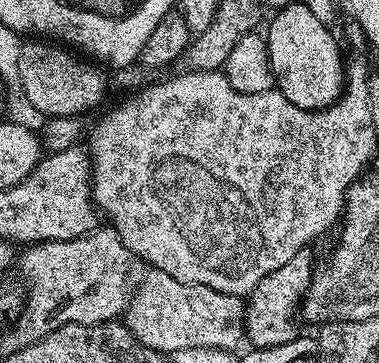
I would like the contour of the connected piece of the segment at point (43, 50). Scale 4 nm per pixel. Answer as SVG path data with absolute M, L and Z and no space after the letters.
M48 40L28 41L21 45L18 56L18 86L25 100L34 104L38 112L51 117L84 116L87 110L94 109L103 100L106 78L95 70L97 67L91 61L77 56L63 45L53 44Z

